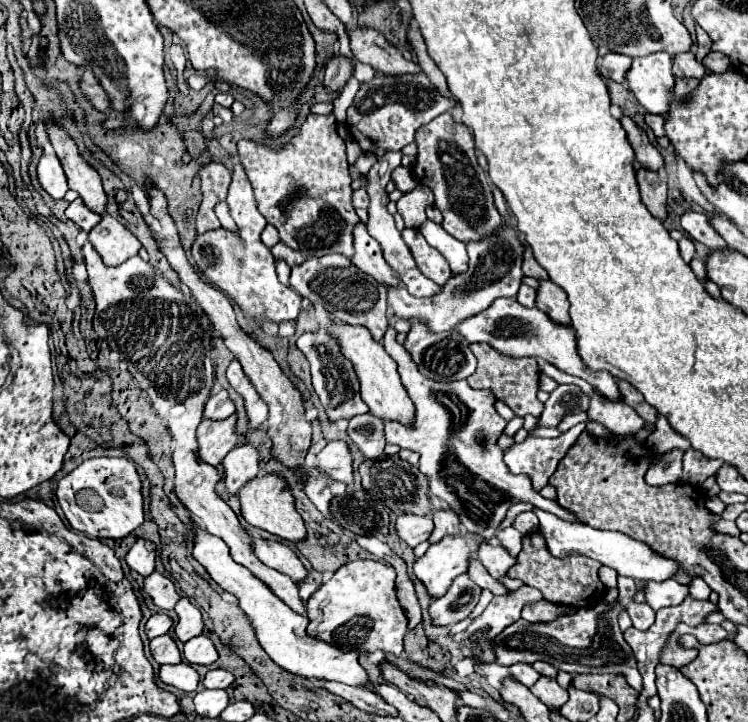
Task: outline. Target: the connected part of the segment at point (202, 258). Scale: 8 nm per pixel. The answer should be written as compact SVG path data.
M235 161L233 165L233 175L231 175L226 201L241 237L237 239L225 229L215 229L215 231L207 231L205 235L199 235L193 243L195 269L209 285L229 295L239 305L245 319L257 319L271 325L279 325L283 321L295 321L299 315L303 297L293 289L287 289L285 285L281 285L277 279L273 255L269 247L265 247L259 239L267 221L263 219L263 215L259 215L255 207L251 183L239 161Z

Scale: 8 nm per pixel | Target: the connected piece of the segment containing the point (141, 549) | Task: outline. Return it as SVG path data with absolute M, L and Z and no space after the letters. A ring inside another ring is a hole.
M139 539L131 549L129 553L125 555L125 561L127 565L137 571L139 575L143 577L149 577L153 571L155 571L155 551L151 549L151 545L143 539Z

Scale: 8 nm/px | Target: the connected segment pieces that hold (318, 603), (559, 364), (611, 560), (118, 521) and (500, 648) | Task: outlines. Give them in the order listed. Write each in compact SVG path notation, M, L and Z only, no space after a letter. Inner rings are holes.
M349 561L343 567L339 567L333 577L321 585L311 599L305 603L307 609L307 635L321 639L333 647L339 647L343 651L357 649L359 655L373 653L377 649L393 655L403 653L403 637L407 633L407 617L395 597L395 571L381 563L381 561Z
M505 297L497 299L483 313L459 323L455 327L455 331L459 335L463 335L469 343L487 343L507 357L517 357L517 359L519 357L535 357L535 359L541 357L541 359L549 361L551 365L555 365L559 371L585 379L607 399L623 403L623 397L617 389L617 383L611 375L607 375L607 371L587 371L587 367L583 367L583 363L579 363L579 355L575 355L575 333L573 333L571 325L555 323L547 315L543 315L543 311L539 311L535 307L531 307L531 309L523 307L513 297L511 299L505 299Z
M533 509L539 519L539 531L545 535L547 547L555 557L567 557L567 555L587 555L595 561L599 561L601 565L613 567L619 575L631 577L635 581L665 581L665 579L675 579L677 573L681 571L681 565L675 563L673 559L667 559L663 555L659 555L657 551L653 551L647 543L631 539L623 533L617 531L599 531L593 529L589 525L581 525L581 523L567 523L561 521L559 517L545 513L540 509Z
M95 457L83 461L77 469L67 473L55 491L57 503L65 513L69 525L95 539L125 539L143 523L143 495L135 463L129 459Z
M601 599L599 603L577 609L573 615L559 617L551 623L527 623L525 619L519 619L517 623L509 625L503 633L497 635L493 647L497 655L499 665L515 665L515 663L535 663L535 661L545 661L553 665L557 671L565 671L569 675L581 675L581 673L615 673L623 675L627 683L641 693L643 683L641 675L635 665L635 657L631 655L631 647L623 639L623 633L619 631L617 617L625 613L627 609L615 601L605 601Z

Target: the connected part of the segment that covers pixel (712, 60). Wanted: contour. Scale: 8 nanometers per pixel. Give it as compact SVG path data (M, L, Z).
M709 53L709 55L705 57L705 65L707 65L711 71L715 71L715 73L723 73L723 71L731 69L731 61L729 61L729 57L723 55L723 53Z

